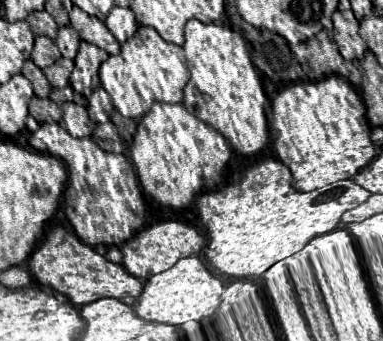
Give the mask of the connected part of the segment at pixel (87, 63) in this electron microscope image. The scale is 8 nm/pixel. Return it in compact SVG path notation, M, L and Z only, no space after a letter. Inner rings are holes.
M81 41L79 53L75 57L75 69L71 73L71 87L83 97L89 97L95 87L100 86L99 67L107 59L107 51Z

